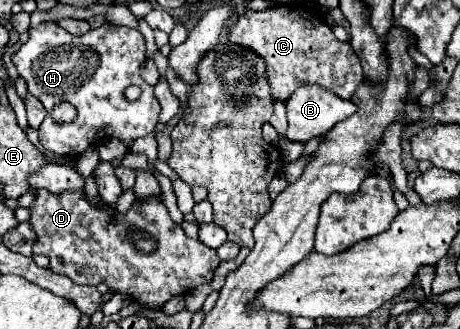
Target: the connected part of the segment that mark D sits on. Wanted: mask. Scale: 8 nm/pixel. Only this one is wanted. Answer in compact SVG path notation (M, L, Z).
M42 189L36 193L30 211L32 211L30 225L38 235L34 245L34 255L50 257L50 269L54 273L66 275L80 285L106 283L112 293L128 293L134 297L136 303L148 309L160 309L172 297L186 295L198 285L210 283L220 263L216 251L206 247L198 239L190 239L182 231L182 227L170 219L168 209L156 197L134 203L130 211L120 217L114 207L108 205L104 205L102 209L92 207L82 191L68 191L62 195L54 195Z

